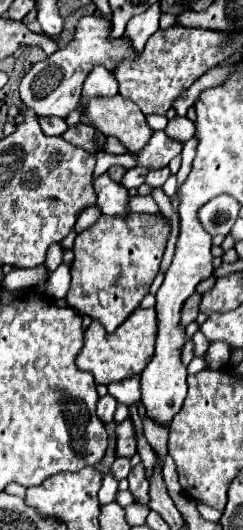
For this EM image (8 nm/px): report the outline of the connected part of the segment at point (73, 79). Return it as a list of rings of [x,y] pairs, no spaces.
[[[84,16],[78,22],[76,28],[76,36],[74,40],[62,48],[56,50],[52,56],[48,56],[46,60],[36,62],[30,72],[26,74],[26,78],[22,78],[20,82],[20,98],[22,102],[36,114],[36,116],[56,116],[56,118],[68,118],[70,112],[76,110],[78,102],[80,102],[80,92],[82,92],[82,82],[86,78],[86,74],[90,72],[90,68],[94,64],[102,64],[106,66],[110,72],[114,72],[114,68],[126,60],[126,58],[136,58],[138,54],[130,48],[130,44],[122,38],[118,40],[108,40],[108,32],[110,32],[112,24],[102,18],[102,16]]]

